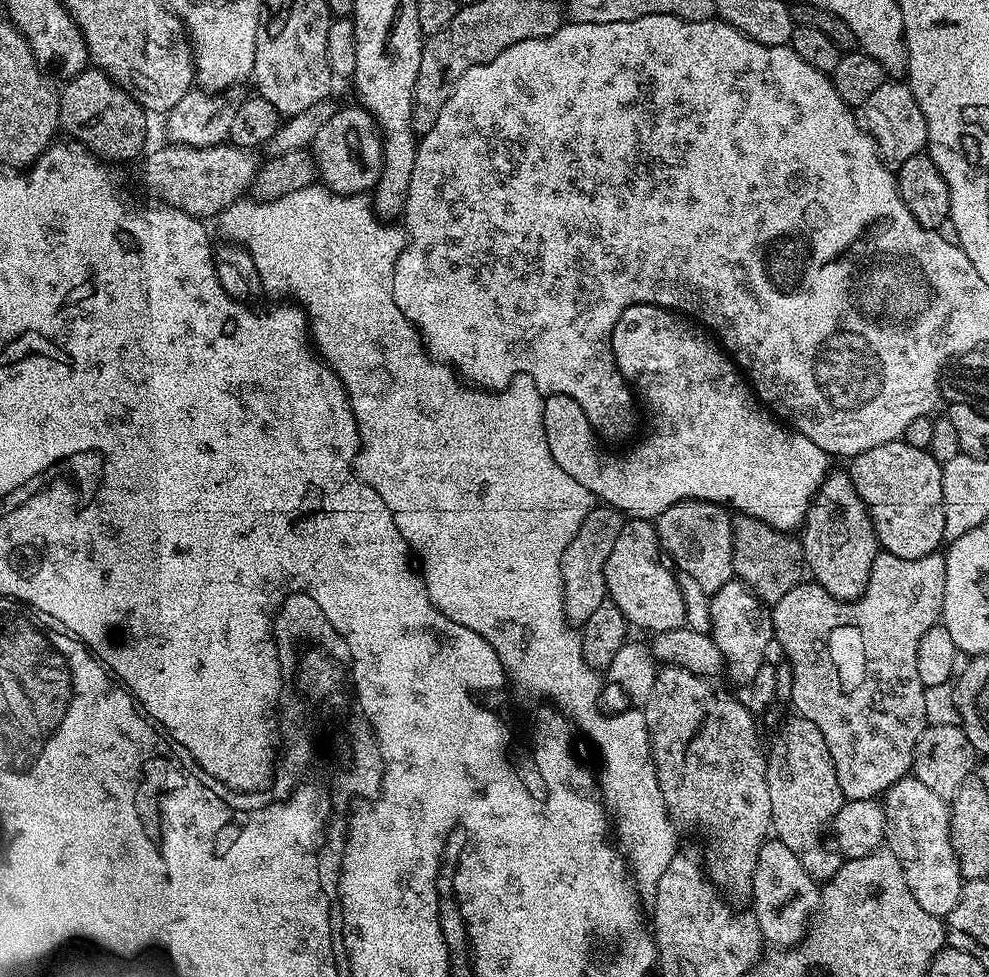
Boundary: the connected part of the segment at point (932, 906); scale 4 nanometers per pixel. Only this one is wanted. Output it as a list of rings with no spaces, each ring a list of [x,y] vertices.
[[[909,774],[888,789],[882,797],[886,821],[886,844],[904,868],[906,886],[926,914],[946,918],[954,906],[958,906],[964,877],[960,875],[960,857],[952,845],[949,801],[934,790],[922,786],[915,776]]]

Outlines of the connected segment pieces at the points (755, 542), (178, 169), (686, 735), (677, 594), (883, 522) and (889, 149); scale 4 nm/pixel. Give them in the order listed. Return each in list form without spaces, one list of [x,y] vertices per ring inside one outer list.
[[[736,514],[732,518],[732,541],[735,579],[742,581],[765,605],[776,604],[778,598],[790,594],[790,590],[794,590],[794,586],[805,579],[804,545],[793,533],[779,532],[758,518]]]
[[[231,142],[211,144],[205,148],[189,148],[173,143],[167,147],[156,148],[143,157],[140,180],[150,195],[157,196],[155,199],[169,208],[180,208],[197,218],[216,218],[235,200],[241,199],[247,188],[249,191],[253,187],[258,159],[251,148],[240,148]]]
[[[675,666],[661,667],[656,673],[654,690],[650,690],[650,698],[646,698],[646,702],[642,705],[642,711],[646,718],[648,741],[652,747],[652,761],[658,774],[658,786],[662,788],[662,798],[666,802],[668,812],[671,814],[673,821],[675,821],[681,829],[698,828],[701,834],[704,835],[704,840],[708,843],[708,850],[703,851],[702,858],[706,863],[706,871],[709,879],[720,889],[721,893],[727,894],[729,897],[744,896],[744,898],[748,898],[751,897],[752,894],[752,875],[756,869],[760,847],[762,847],[765,840],[769,839],[772,826],[770,786],[766,782],[768,757],[765,749],[763,747],[760,749],[760,736],[756,733],[757,717],[746,710],[743,699],[736,697],[735,700],[734,697],[727,696],[724,692],[719,692],[712,683],[713,681],[711,679],[694,674],[685,668]]]
[[[625,519],[614,550],[606,558],[606,590],[628,620],[629,625],[645,628],[648,634],[673,632],[685,627],[686,602],[682,602],[682,590],[678,590],[676,572],[662,555],[660,538],[652,520]]]
[[[903,438],[882,442],[882,446],[874,446],[874,450],[866,450],[862,454],[851,457],[846,471],[854,482],[854,490],[868,507],[868,516],[872,520],[872,529],[876,532],[876,543],[890,554],[898,554],[898,558],[922,558],[933,555],[940,543],[945,543],[946,514],[942,506],[942,474],[944,469],[932,457],[927,448],[910,446]]]
[[[889,79],[866,102],[862,102],[860,108],[855,109],[856,121],[860,123],[860,129],[876,144],[880,151],[880,159],[889,166],[898,166],[906,162],[906,158],[914,158],[914,154],[925,151],[928,147],[928,123],[922,114],[922,106],[914,98],[914,94],[908,89],[907,83]]]

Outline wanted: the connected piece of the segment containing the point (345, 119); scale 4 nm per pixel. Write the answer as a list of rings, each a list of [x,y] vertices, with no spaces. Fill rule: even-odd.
[[[341,107],[336,111],[334,118],[330,118],[330,122],[326,122],[322,130],[318,130],[318,138],[314,138],[310,146],[323,187],[343,196],[371,193],[384,165],[384,144],[380,140],[380,127],[365,108],[355,107]]]

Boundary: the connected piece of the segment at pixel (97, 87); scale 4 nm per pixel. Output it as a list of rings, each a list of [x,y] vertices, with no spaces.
[[[88,66],[80,71],[84,70],[65,88],[59,89],[60,128],[68,135],[65,137],[84,145],[93,156],[104,162],[132,160],[136,155],[139,157],[145,151],[144,139],[148,136],[149,113],[99,68]]]

